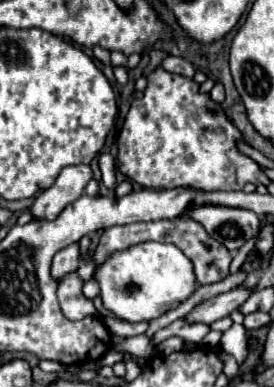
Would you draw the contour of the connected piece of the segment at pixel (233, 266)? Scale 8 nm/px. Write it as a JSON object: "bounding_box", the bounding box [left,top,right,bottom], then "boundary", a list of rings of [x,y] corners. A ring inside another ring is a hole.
{"bounding_box":[230,235,258,274],"boundary":[[[256,235],[254,239],[249,239],[248,241],[246,241],[246,243],[240,249],[231,251],[232,262],[230,264],[230,274],[235,273],[241,268],[246,259],[246,256],[253,249],[254,243],[257,238],[258,235]]]}

